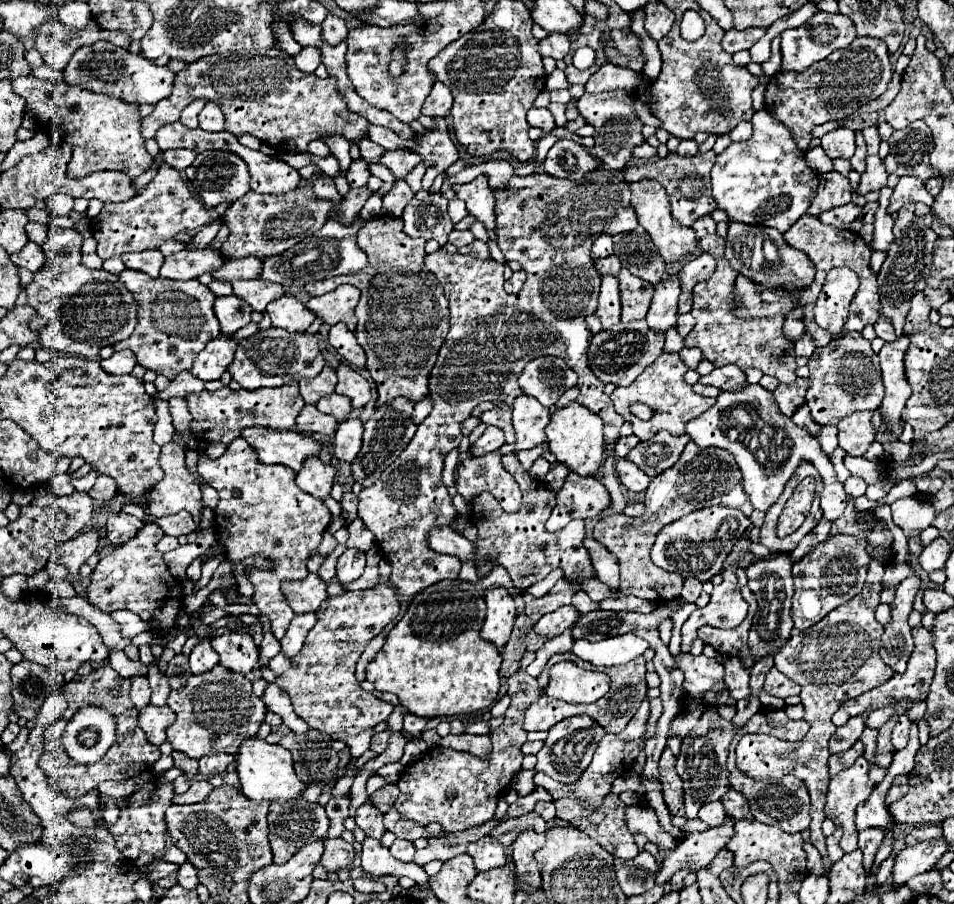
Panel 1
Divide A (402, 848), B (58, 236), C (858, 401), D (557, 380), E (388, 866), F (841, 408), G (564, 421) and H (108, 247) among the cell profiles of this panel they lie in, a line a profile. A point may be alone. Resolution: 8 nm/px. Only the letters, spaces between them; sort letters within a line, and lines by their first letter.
A
B
C F
D
E
G
H

